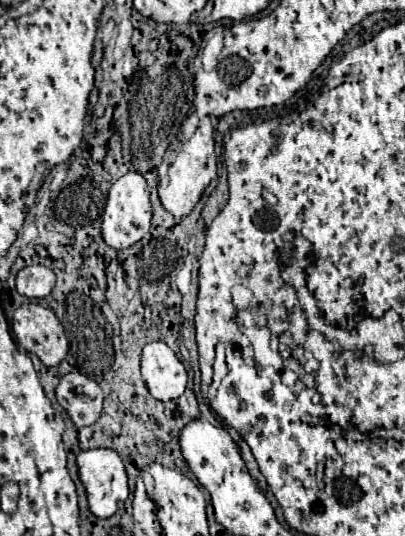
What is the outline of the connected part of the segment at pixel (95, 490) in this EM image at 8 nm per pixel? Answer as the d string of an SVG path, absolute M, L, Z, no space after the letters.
M95 448L95 450L85 450L77 454L77 474L79 480L85 486L87 492L87 502L89 502L89 510L97 516L97 518L109 518L119 510L119 504L127 500L129 496L129 486L127 486L127 474L125 474L125 466L119 458L119 454L115 450L107 450L107 448Z

